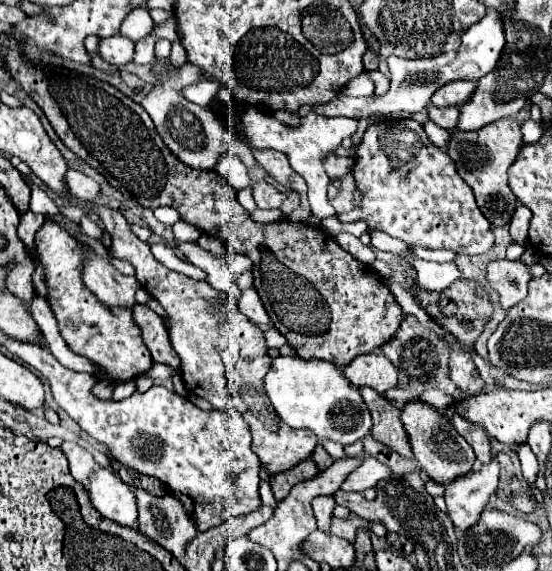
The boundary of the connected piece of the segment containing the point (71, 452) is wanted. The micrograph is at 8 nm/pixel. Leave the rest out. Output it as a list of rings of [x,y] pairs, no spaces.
[[[64,441],[62,445],[60,445],[60,449],[62,449],[62,453],[66,455],[66,459],[68,459],[68,463],[70,463],[70,473],[72,473],[72,477],[80,483],[80,485],[88,485],[88,479],[90,479],[90,475],[92,475],[92,471],[94,471],[94,467],[96,467],[96,463],[94,463],[94,457],[86,451],[86,449],[82,449],[80,445],[76,445],[76,443],[70,443],[70,441]]]

